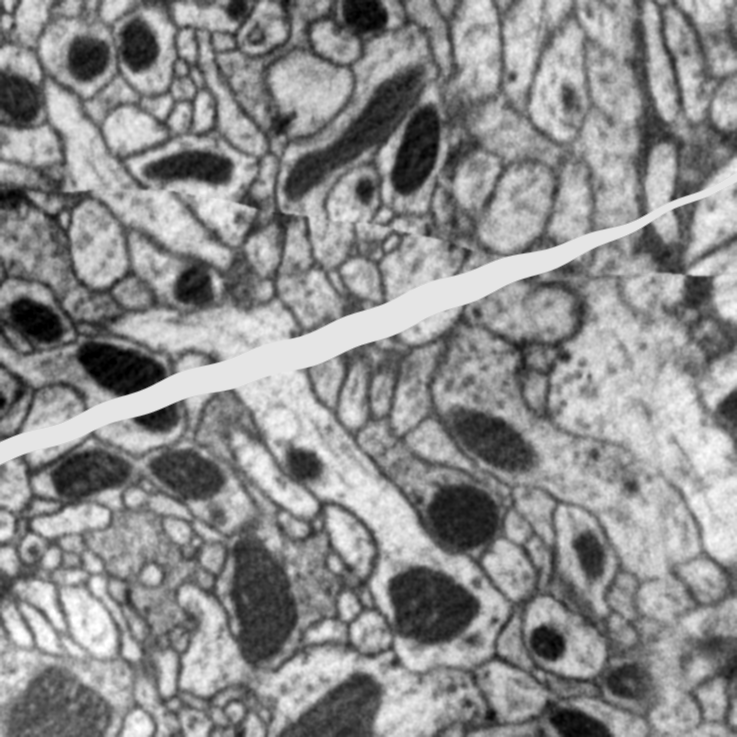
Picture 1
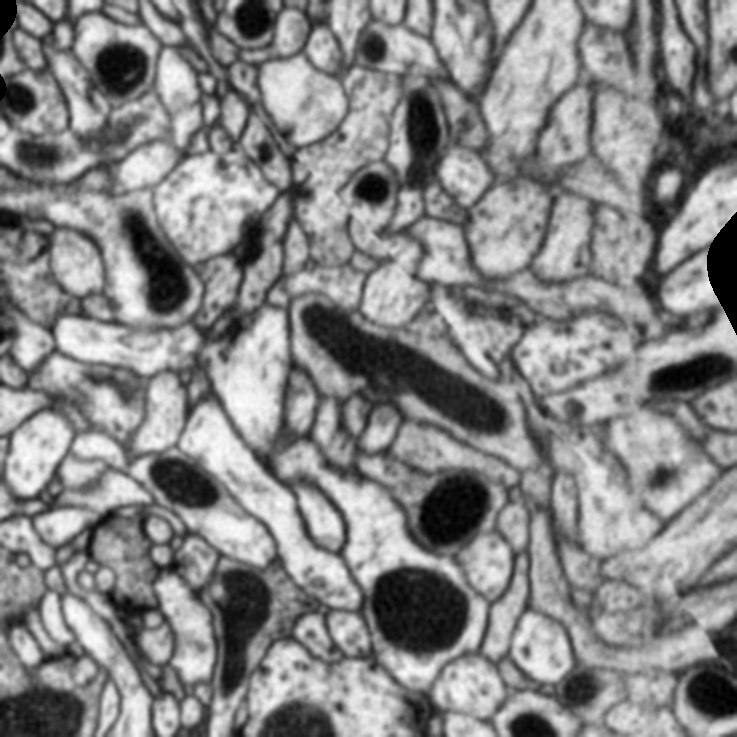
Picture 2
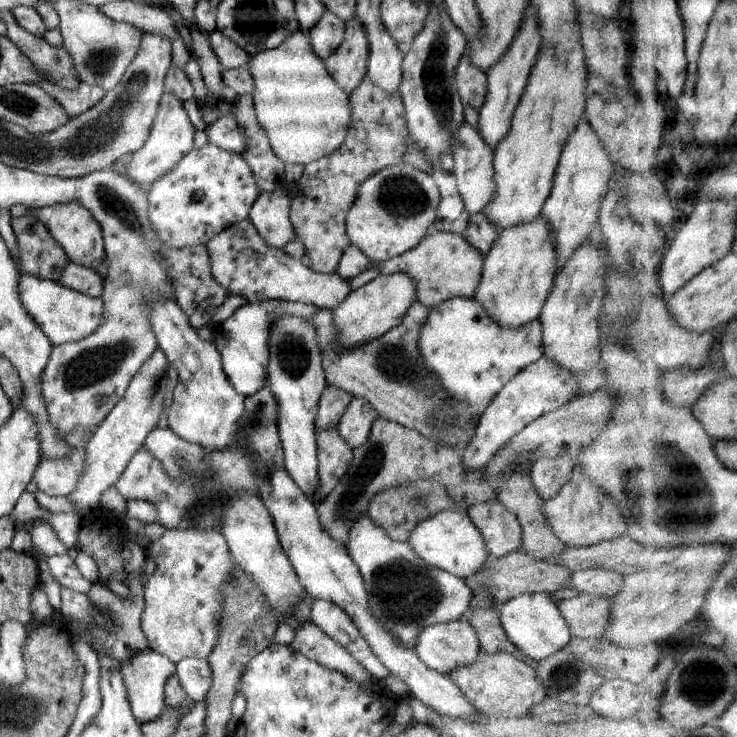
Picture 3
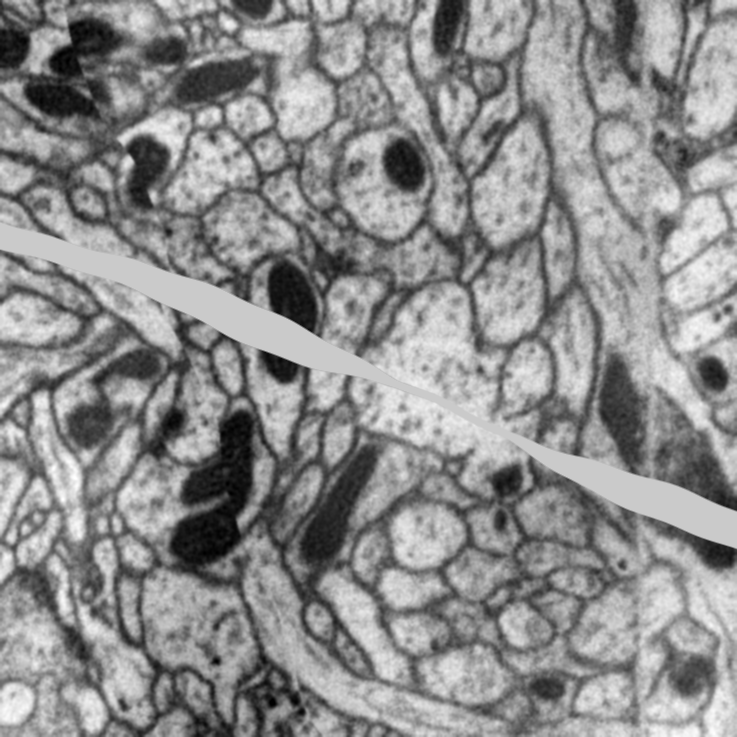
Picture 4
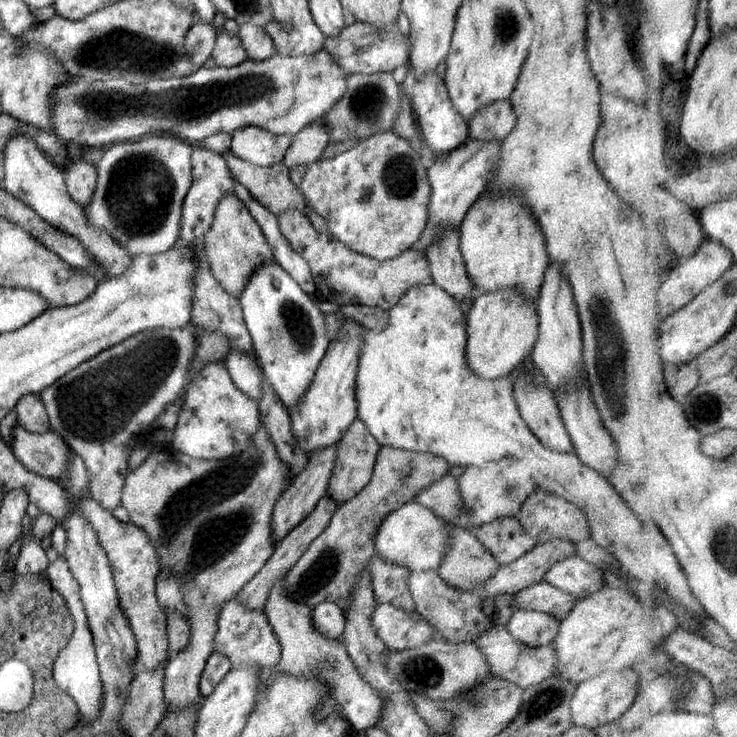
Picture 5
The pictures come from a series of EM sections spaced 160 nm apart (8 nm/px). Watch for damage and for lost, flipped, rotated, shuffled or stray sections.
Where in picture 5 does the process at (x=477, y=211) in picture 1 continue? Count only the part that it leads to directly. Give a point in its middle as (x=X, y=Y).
(x=444, y=129)

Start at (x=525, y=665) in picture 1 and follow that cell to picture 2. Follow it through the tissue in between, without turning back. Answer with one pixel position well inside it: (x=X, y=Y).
(x=504, y=615)

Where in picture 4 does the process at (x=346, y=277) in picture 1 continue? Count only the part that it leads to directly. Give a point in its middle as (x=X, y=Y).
(x=241, y=229)

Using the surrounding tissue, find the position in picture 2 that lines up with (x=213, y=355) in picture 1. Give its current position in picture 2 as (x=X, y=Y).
(x=202, y=387)

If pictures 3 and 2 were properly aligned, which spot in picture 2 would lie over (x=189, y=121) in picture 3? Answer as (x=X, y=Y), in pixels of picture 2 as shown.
(x=203, y=133)

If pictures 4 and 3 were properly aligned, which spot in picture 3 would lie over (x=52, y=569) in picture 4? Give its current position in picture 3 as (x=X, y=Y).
(x=52, y=550)

